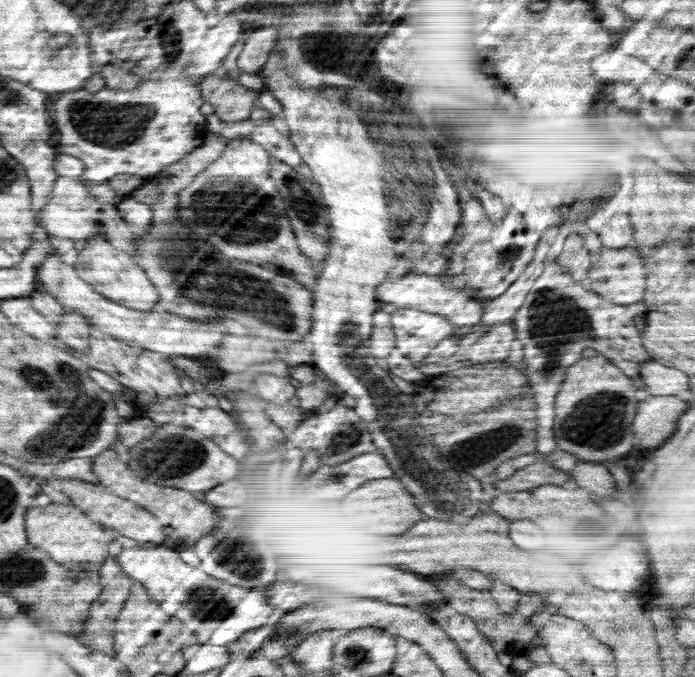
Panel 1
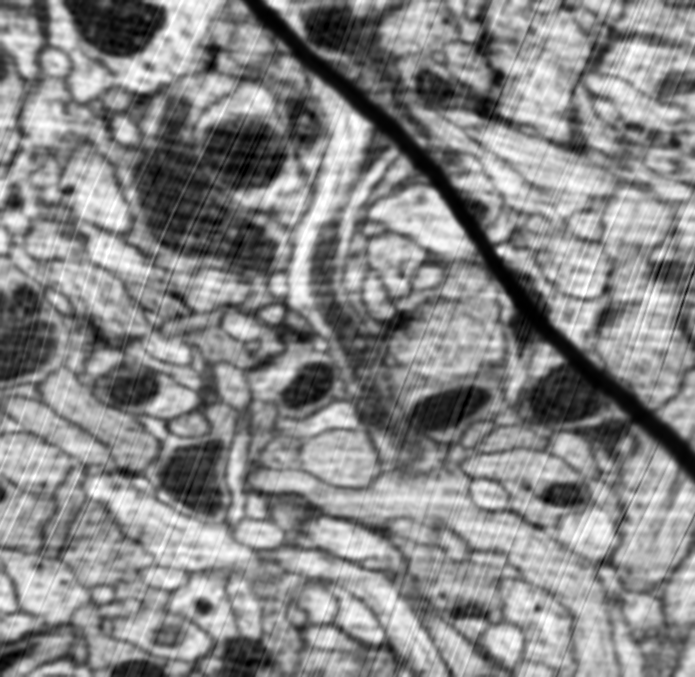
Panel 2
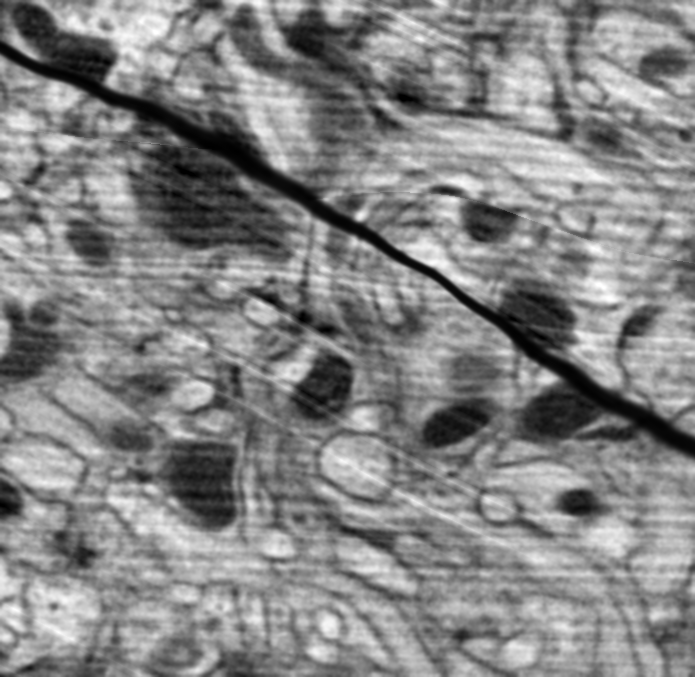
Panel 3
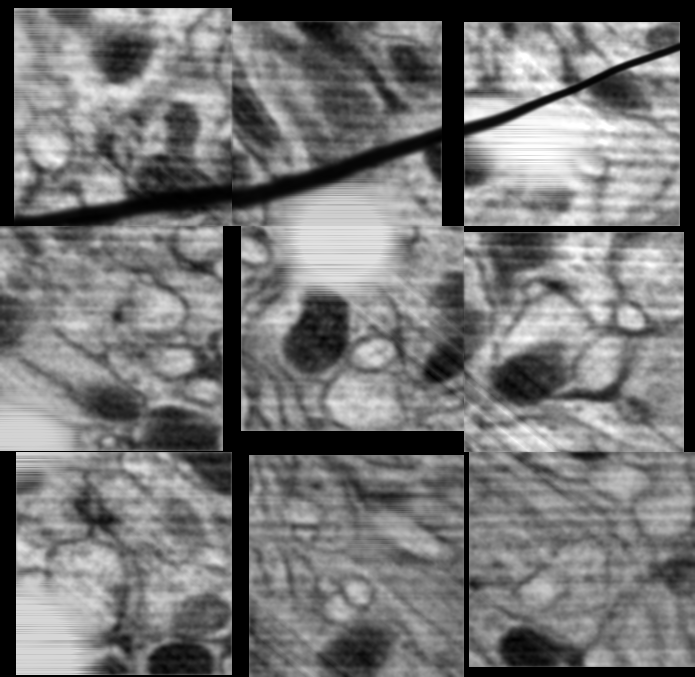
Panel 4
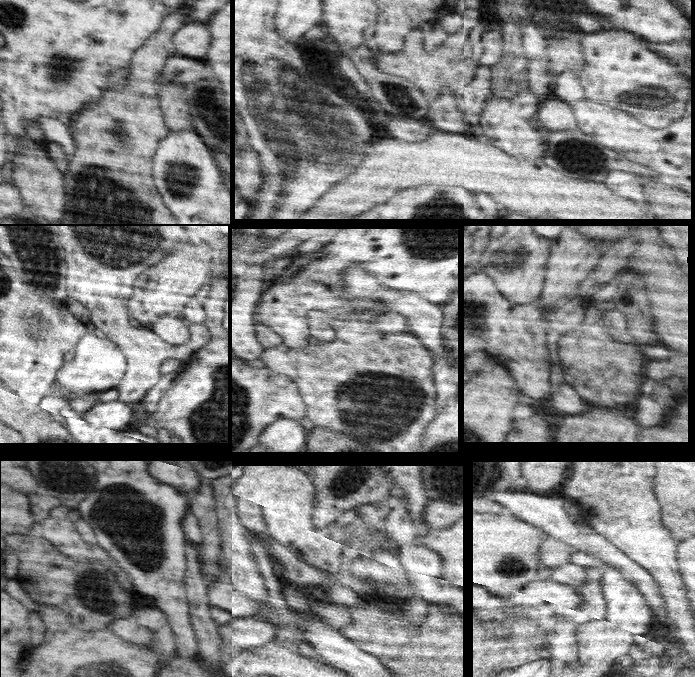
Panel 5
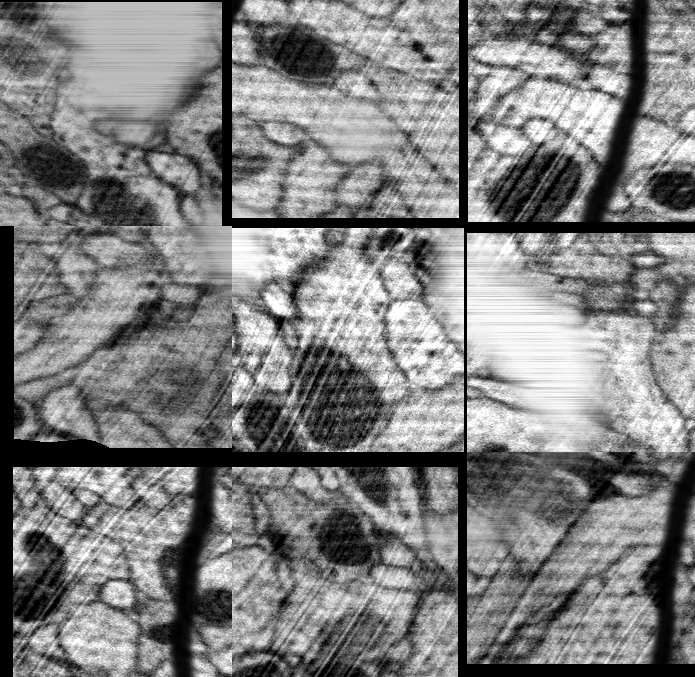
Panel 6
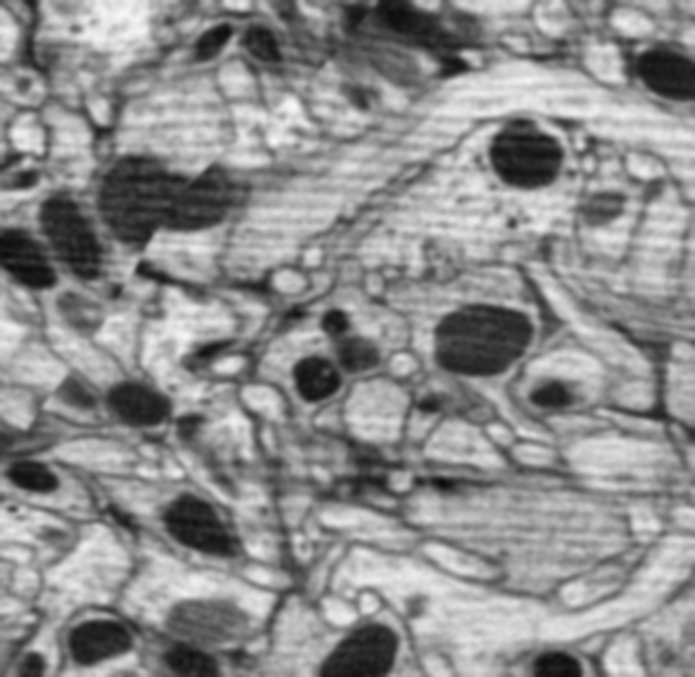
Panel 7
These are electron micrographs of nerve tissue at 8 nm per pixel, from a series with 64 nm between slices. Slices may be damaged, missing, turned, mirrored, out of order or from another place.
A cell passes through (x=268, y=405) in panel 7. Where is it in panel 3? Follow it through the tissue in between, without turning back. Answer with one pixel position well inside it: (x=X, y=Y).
(x=216, y=421)

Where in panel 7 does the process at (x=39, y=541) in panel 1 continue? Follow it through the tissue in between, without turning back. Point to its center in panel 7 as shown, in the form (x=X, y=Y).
(x=101, y=456)

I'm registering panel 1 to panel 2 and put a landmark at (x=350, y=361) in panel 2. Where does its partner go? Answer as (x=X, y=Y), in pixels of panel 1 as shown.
(x=381, y=415)

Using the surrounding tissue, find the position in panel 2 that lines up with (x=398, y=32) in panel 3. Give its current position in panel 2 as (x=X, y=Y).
(x=418, y=23)

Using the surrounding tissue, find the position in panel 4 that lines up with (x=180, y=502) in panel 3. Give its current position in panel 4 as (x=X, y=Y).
(x=195, y=466)

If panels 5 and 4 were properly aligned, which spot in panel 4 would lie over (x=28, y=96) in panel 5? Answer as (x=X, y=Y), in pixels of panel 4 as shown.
(x=90, y=88)

